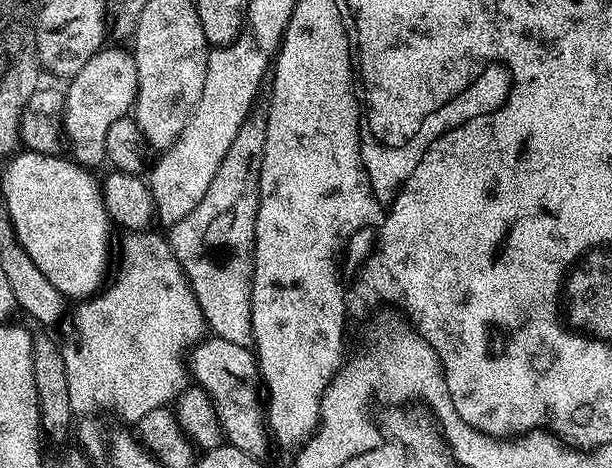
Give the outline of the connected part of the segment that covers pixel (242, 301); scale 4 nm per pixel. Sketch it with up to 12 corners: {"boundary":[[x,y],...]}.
{"boundary":[[264,117],[167,234],[216,337],[253,346]]}

